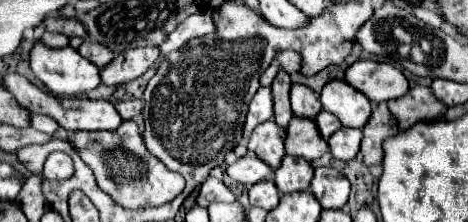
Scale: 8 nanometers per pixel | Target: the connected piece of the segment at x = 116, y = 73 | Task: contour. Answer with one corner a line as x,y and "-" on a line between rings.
133,48
117,54
111,64
107,64
101,70
101,80
107,86
127,84
135,78
139,78
149,66
153,66
159,60
159,48

